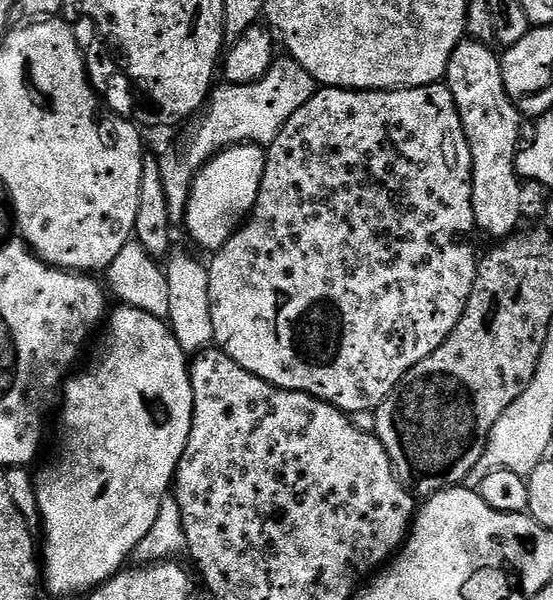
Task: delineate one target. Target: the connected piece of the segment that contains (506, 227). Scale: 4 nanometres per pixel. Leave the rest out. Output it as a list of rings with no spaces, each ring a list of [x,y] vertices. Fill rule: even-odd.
[[[463,40],[456,52],[452,52],[452,60],[448,60],[444,85],[452,92],[452,100],[456,100],[458,115],[472,152],[475,227],[493,240],[505,240],[517,231],[514,229],[522,218],[523,183],[514,162],[523,145],[524,116],[514,107],[514,101],[504,88],[501,57],[497,53],[494,55],[490,49],[485,42]]]

